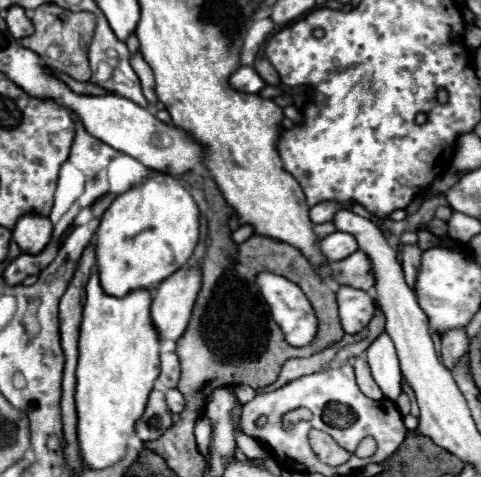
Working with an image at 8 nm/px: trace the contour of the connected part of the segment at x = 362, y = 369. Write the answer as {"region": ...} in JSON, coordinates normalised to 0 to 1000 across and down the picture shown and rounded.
{"region":[[[742,746],[742,751],[730,755],[730,763],[734,763],[734,771],[738,771],[742,809],[751,813],[751,822],[755,822],[763,834],[771,834],[771,839],[792,839],[792,834],[796,834],[796,822],[792,822],[788,809],[780,805],[780,797],[775,797],[775,788],[771,788],[771,780],[767,780],[763,759]]]}

